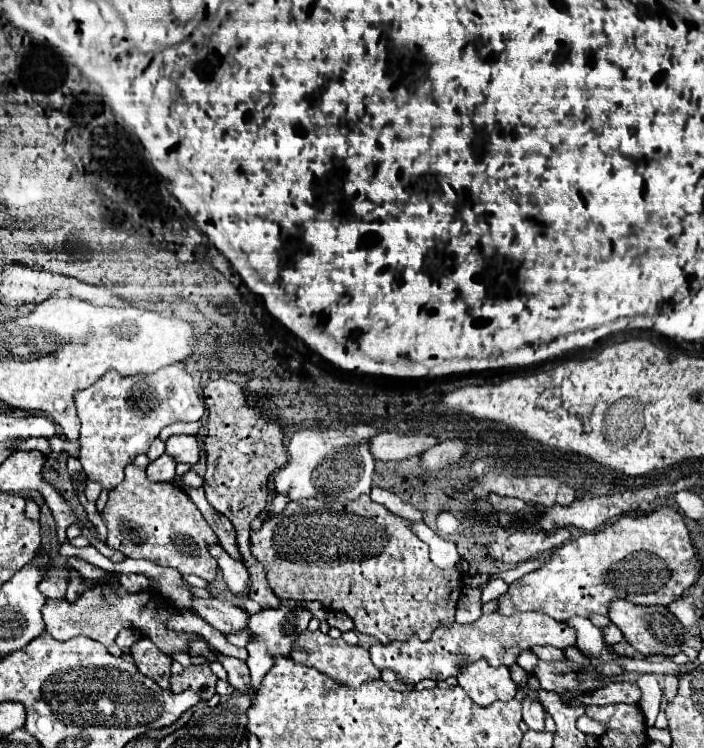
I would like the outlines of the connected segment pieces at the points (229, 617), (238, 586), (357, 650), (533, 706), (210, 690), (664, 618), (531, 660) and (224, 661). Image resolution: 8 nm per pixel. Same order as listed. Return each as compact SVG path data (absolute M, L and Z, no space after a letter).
M193 599L193 611L205 619L211 627L215 627L221 633L235 633L247 627L249 615L245 611L241 611L239 607L231 605L229 601L221 601L221 599Z
M219 543L211 545L209 553L219 563L219 569L223 571L223 577L225 577L229 589L237 597L247 597L249 595L249 573L245 569L245 565L237 559L229 557L229 553Z
M305 631L303 635L299 635L295 639L293 647L291 647L289 657L295 663L315 667L317 671L323 671L325 675L329 675L337 683L345 683L349 687L357 687L357 685L361 685L365 681L381 677L379 669L375 669L375 665L371 665L367 649L363 649L361 645L347 645L343 639L331 639L329 635L325 635L321 631L313 631L313 633Z
M525 697L521 701L521 705L523 705L523 721L531 729L535 729L535 731L543 731L545 729L545 723L543 723L545 709L543 709L541 701L539 699L531 699L531 697Z
M203 663L203 665L195 665L195 667L185 667L179 675L173 675L171 691L181 693L185 689L191 689L191 691L199 693L199 697L203 701L207 701L215 695L215 683L217 683L217 677L213 675L209 663Z
M611 601L607 617L611 623L615 623L625 639L643 655L677 655L681 653L681 643L685 637L683 625L677 621L677 617L663 605L635 605L629 601Z
M523 651L523 653L517 657L517 663L519 663L527 673L531 673L531 671L535 669L535 663L537 663L537 661L539 661L537 655L531 653L531 651Z
M215 653L221 661L221 665L227 669L229 673L229 683L241 691L241 693L251 693L251 679L249 679L249 669L247 663L235 659L235 657L225 657L221 653Z

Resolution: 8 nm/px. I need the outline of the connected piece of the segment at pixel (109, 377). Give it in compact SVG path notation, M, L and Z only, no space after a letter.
M183 363L169 365L153 375L121 377L107 371L97 383L79 391L75 403L81 419L79 461L87 477L99 481L105 489L113 489L123 481L125 465L133 463L135 455L147 453L163 427L175 421L199 421L205 415L205 403Z

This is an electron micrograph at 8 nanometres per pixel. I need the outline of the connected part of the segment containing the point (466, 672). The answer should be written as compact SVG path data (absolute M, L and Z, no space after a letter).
M471 661L467 665L459 665L457 683L481 707L487 707L493 701L511 701L517 693L509 667L493 667L489 661Z

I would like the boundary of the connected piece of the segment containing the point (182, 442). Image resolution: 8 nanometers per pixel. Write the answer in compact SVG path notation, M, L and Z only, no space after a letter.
M173 435L167 441L167 453L177 463L189 463L195 465L201 455L201 443L193 435Z

